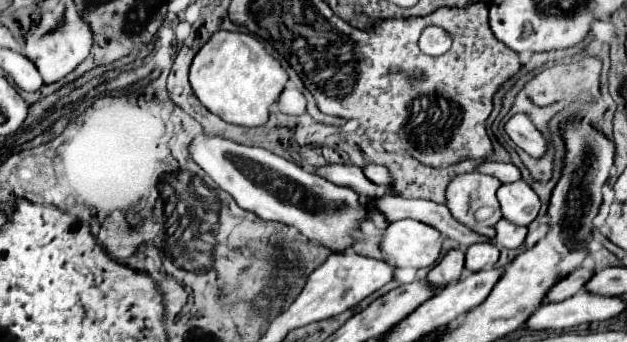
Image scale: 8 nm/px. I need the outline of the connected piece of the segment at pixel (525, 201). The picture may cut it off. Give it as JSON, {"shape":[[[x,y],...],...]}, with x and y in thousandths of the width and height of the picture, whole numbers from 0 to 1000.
{"shape":[[[818,532],[818,538],[802,538],[793,561],[802,637],[812,649],[821,649],[825,661],[844,661],[863,608],[860,573],[834,532]]]}

